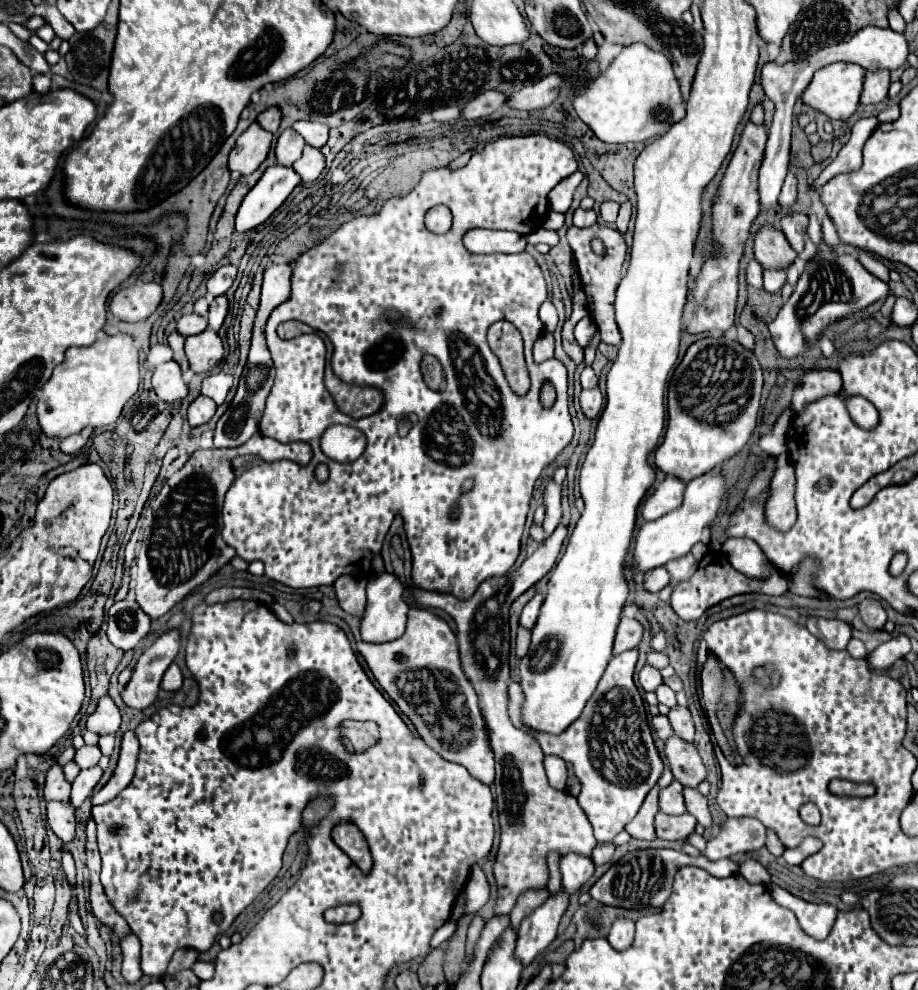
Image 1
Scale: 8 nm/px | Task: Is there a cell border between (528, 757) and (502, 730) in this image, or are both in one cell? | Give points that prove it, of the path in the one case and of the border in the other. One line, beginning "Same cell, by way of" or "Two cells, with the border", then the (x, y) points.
Same cell, by way of (518, 746)

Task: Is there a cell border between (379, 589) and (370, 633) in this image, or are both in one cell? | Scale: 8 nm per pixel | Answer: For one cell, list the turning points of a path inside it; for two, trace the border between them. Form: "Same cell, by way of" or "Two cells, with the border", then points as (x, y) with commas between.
Same cell, by way of (372, 633)

